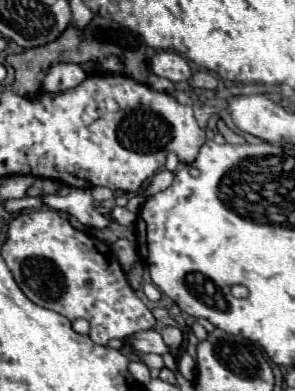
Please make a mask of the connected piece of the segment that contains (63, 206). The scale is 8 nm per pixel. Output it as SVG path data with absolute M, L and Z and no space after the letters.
M71 188L69 194L53 194L53 196L45 196L43 200L49 208L75 216L87 228L101 230L111 224L103 214L99 214L95 210L93 196L91 196L89 188Z

